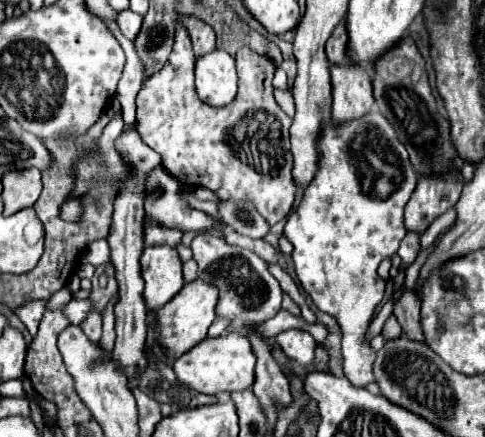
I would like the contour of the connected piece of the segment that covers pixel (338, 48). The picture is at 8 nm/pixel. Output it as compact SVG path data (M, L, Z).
M342 20L334 28L330 40L326 42L326 56L330 60L330 66L338 66L338 64L344 64L344 60L348 60L346 42L348 42L348 34L346 34L346 26L344 26L344 20Z

